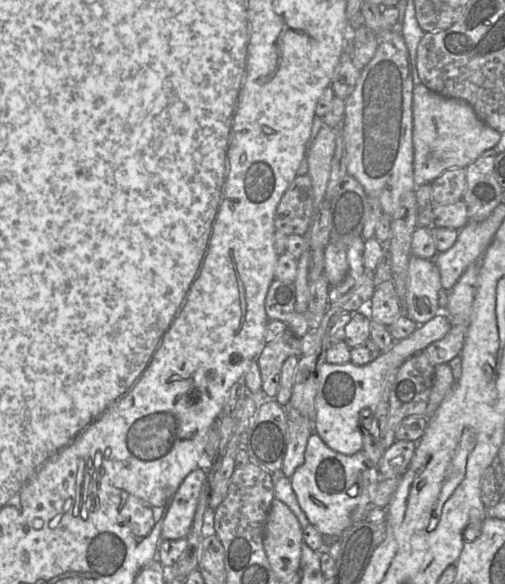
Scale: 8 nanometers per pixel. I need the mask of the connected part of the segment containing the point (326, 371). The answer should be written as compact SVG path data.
M437 314L425 324L419 325L410 336L395 341L389 350L381 352L376 359L365 365L355 365L352 362L331 364L325 361L320 367L319 388L315 397L314 432L336 452L353 455L361 451L363 449L361 428L370 429L380 400L382 385L389 372L399 369L409 357L444 338L451 327L446 316Z

